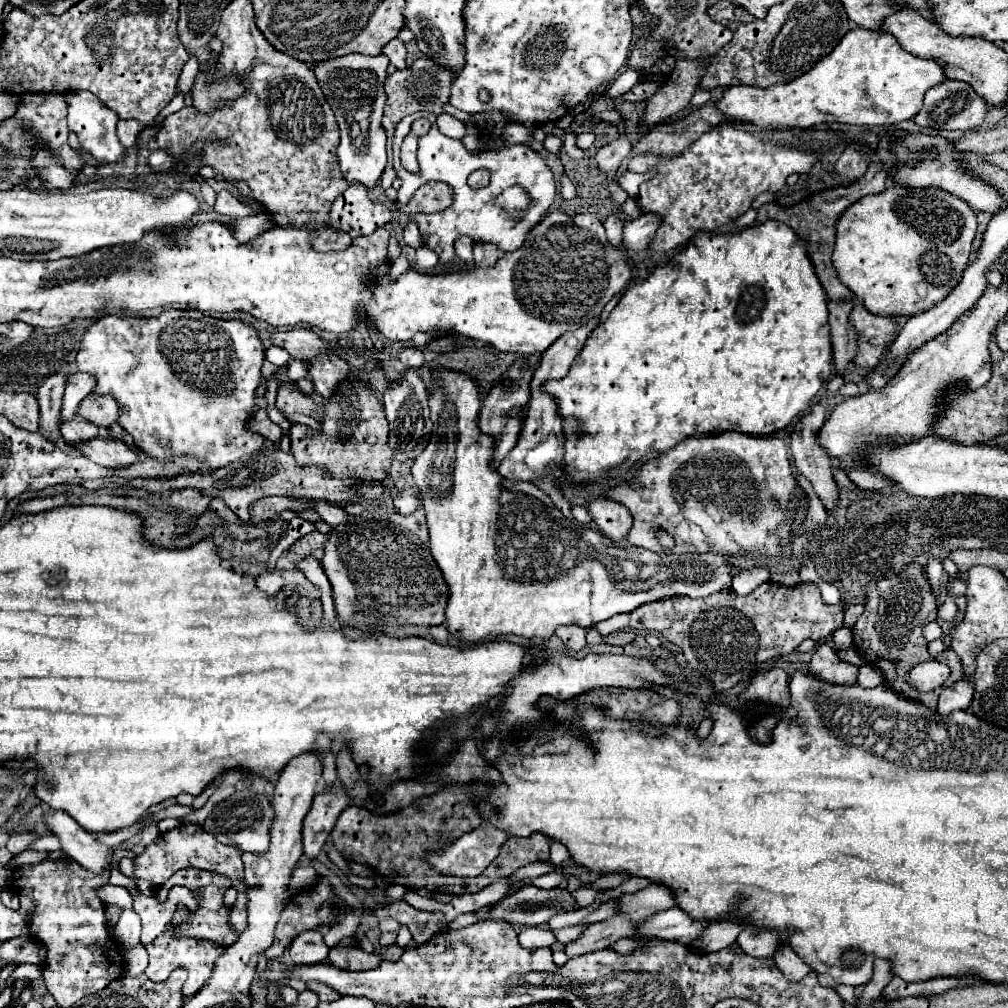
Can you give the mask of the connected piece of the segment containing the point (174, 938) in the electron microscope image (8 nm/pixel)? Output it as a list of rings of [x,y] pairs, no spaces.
[[[162,933],[158,935],[152,943],[146,945],[148,953],[150,953],[150,963],[146,967],[146,975],[148,979],[162,983],[170,977],[170,973],[176,967],[184,967],[188,971],[188,978],[183,986],[183,993],[196,995],[202,988],[202,985],[208,981],[208,977],[214,971],[214,961],[216,957],[222,953],[222,947],[216,945],[214,941],[206,941],[206,939],[192,939],[192,937],[182,937],[182,935],[172,935],[172,933]]]

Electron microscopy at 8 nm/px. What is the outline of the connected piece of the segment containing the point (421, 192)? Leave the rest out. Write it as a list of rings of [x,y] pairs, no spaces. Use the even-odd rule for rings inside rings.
[[[428,181],[424,183],[408,201],[408,205],[400,205],[398,201],[394,203],[396,209],[404,213],[436,213],[444,211],[448,205],[452,205],[454,193],[452,187],[442,183],[442,181]]]

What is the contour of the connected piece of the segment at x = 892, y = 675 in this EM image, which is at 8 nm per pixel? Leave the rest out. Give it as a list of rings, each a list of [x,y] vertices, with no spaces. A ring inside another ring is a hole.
[[[910,565],[902,575],[886,577],[878,583],[870,583],[866,591],[866,609],[858,617],[852,633],[854,647],[862,655],[862,659],[880,671],[884,677],[884,685],[894,693],[912,699],[930,711],[936,709],[940,689],[930,693],[920,693],[906,683],[906,673],[910,667],[932,659],[928,655],[928,641],[922,637],[922,629],[926,623],[936,619],[938,601],[930,591],[928,577],[918,565]]]

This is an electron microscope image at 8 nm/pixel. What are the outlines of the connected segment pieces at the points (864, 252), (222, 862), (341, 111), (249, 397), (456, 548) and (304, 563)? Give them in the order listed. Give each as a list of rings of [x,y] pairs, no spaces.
[[[898,185],[888,187],[880,195],[862,197],[842,213],[836,225],[838,233],[832,263],[838,277],[848,285],[848,289],[852,289],[852,293],[870,313],[882,317],[912,317],[932,309],[960,283],[962,271],[970,259],[976,225],[974,211],[950,193],[940,189],[904,189]]]
[[[182,823],[180,827],[162,833],[154,843],[150,843],[140,855],[134,857],[134,877],[146,879],[154,885],[164,885],[178,869],[196,867],[196,869],[206,869],[220,875],[228,875],[232,879],[242,879],[240,855],[242,855],[240,849],[218,843],[214,835],[206,833],[200,825]]]
[[[348,53],[344,57],[328,59],[314,63],[312,71],[324,91],[332,111],[336,113],[336,121],[340,125],[342,141],[338,147],[338,161],[344,177],[350,183],[358,181],[372,189],[386,165],[386,131],[382,127],[382,109],[386,103],[384,79],[386,79],[388,57],[380,55],[362,55]]]
[[[176,309],[176,311],[168,311],[168,313],[162,313],[160,317],[152,317],[152,319],[138,319],[138,317],[126,317],[126,315],[122,315],[122,317],[108,315],[104,319],[98,319],[84,333],[84,339],[80,343],[80,351],[76,355],[78,371],[90,373],[96,379],[94,395],[112,395],[118,401],[118,405],[120,405],[118,423],[128,435],[132,435],[134,445],[136,445],[138,451],[142,451],[148,457],[158,459],[158,461],[172,461],[174,457],[182,457],[182,455],[186,455],[186,457],[204,457],[210,471],[226,467],[226,465],[234,463],[234,459],[240,459],[242,455],[258,453],[264,447],[266,439],[260,433],[254,433],[254,431],[250,431],[246,427],[248,417],[252,417],[252,413],[256,411],[256,391],[258,391],[258,387],[262,383],[262,371],[260,371],[262,363],[264,363],[264,345],[262,345],[262,339],[258,335],[258,331],[250,323],[236,321],[236,319],[210,317],[210,315],[204,315],[202,311],[196,311],[196,309],[184,309],[184,311]]]
[[[438,367],[432,379],[436,383],[436,391],[430,395],[434,431],[428,447],[412,465],[412,477],[426,509],[430,553],[448,585],[446,627],[456,641],[480,645],[502,635],[548,641],[560,625],[590,627],[660,597],[706,597],[730,587],[728,561],[720,553],[658,555],[632,545],[616,547],[602,533],[582,527],[576,519],[564,517],[558,509],[550,509],[534,497],[500,489],[502,477],[488,467],[492,461],[492,437],[478,429],[480,399],[476,381],[446,367]]]
[[[306,557],[300,561],[298,565],[304,575],[320,589],[320,595],[322,595],[322,605],[324,605],[324,621],[326,623],[332,623],[336,619],[336,611],[334,611],[334,597],[332,597],[332,587],[330,587],[330,581],[324,573],[324,569],[320,567],[320,563],[312,557]]]

